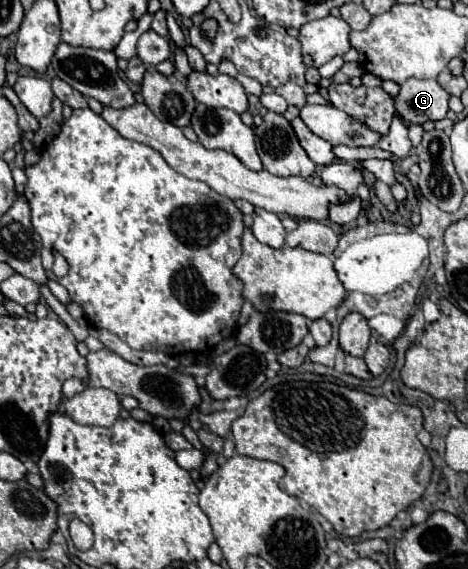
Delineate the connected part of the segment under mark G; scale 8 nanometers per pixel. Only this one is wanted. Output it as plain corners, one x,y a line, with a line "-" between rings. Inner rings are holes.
407,79
399,85
399,95
393,97
393,107
409,127
445,119
449,99
451,95
437,83
437,79

